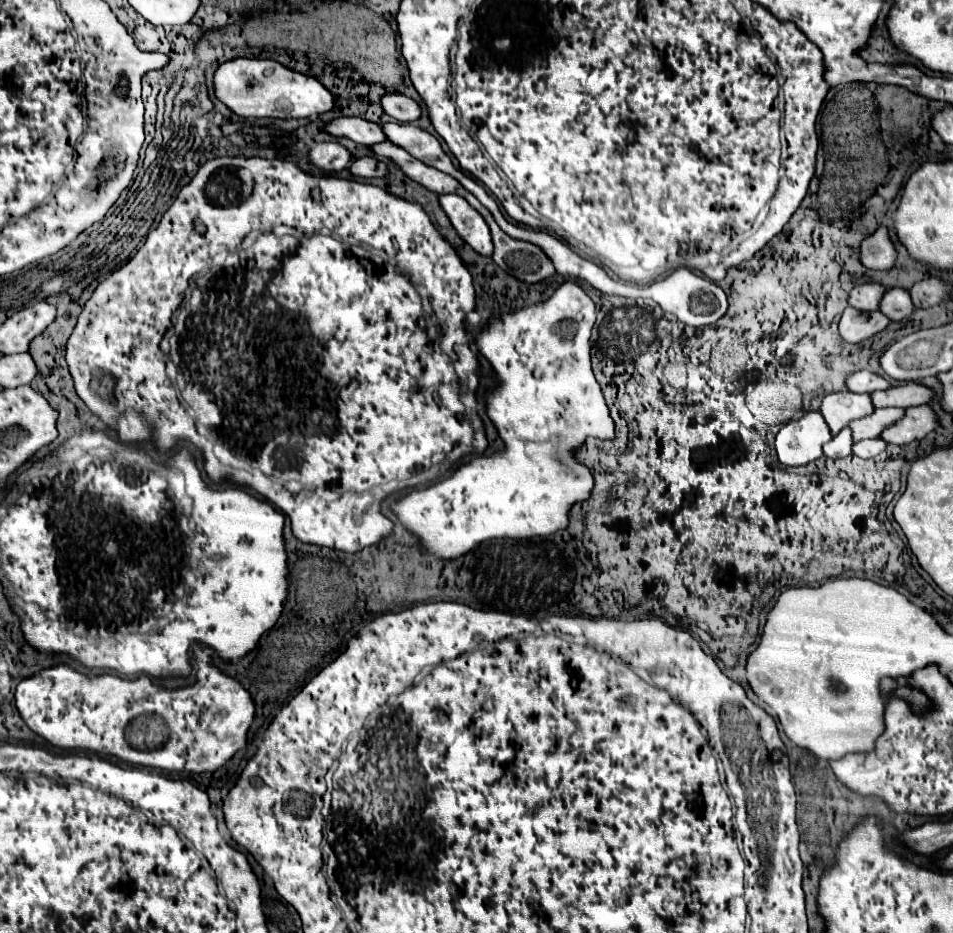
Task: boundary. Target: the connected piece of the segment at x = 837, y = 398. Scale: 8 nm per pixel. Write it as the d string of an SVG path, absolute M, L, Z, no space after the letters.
M849 389L829 393L819 411L823 413L829 429L833 435L837 435L843 427L849 425L849 421L871 415L875 411L873 399L869 393L853 393Z

